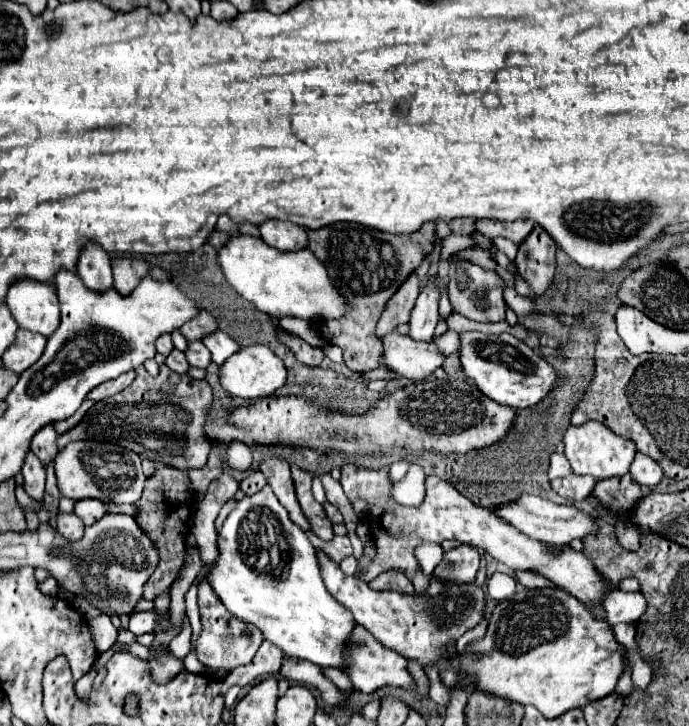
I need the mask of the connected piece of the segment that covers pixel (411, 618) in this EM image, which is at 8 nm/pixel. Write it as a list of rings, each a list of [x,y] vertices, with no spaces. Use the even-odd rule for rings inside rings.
[[[316,549],[322,581],[328,589],[328,593],[344,605],[356,619],[356,623],[364,625],[382,645],[388,645],[390,649],[398,651],[404,657],[418,659],[420,665],[428,665],[438,661],[442,655],[446,661],[440,663],[440,677],[444,685],[452,687],[460,681],[460,673],[454,669],[448,669],[448,649],[446,643],[450,639],[460,637],[466,629],[472,629],[484,615],[484,591],[470,583],[470,585],[446,585],[442,581],[430,581],[426,599],[420,595],[408,597],[394,591],[372,591],[368,583],[344,575],[340,565],[332,561],[324,551]],[[418,617],[418,623],[416,623]]]

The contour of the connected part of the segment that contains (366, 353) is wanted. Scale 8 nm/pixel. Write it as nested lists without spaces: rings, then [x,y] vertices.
[[[332,223],[320,229],[306,229],[308,249],[316,259],[328,269],[334,287],[338,287],[344,297],[348,311],[340,319],[320,319],[316,321],[316,331],[320,337],[338,345],[344,351],[344,365],[352,371],[370,371],[380,367],[382,345],[376,337],[378,317],[388,301],[402,285],[402,281],[416,271],[422,259],[432,251],[434,245],[434,223],[424,223],[418,231],[410,235],[392,235],[376,229],[368,229],[358,223]]]

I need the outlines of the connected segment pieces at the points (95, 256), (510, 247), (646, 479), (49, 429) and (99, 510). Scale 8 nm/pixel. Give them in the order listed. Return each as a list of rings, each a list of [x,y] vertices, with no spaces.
[[[90,241],[86,247],[82,247],[76,271],[92,291],[104,291],[112,287],[112,267],[110,267],[110,255],[102,249],[100,243]]]
[[[496,237],[492,243],[496,245],[496,249],[498,249],[498,251],[506,253],[510,259],[514,259],[514,257],[516,257],[516,249],[518,249],[518,245],[514,245],[512,241],[508,241],[508,239],[502,239],[502,237]]]
[[[636,453],[632,467],[630,467],[630,475],[634,477],[634,481],[646,487],[656,487],[664,477],[660,465],[654,459],[646,457],[644,453]]]
[[[44,425],[44,429],[40,429],[34,437],[32,437],[32,445],[30,449],[36,453],[36,457],[48,465],[56,453],[58,453],[58,445],[56,445],[56,437],[58,433],[54,431],[54,425]]]
[[[82,499],[82,501],[76,501],[76,507],[74,507],[74,513],[84,521],[84,525],[92,525],[94,521],[102,519],[106,511],[108,511],[108,505],[98,499]]]

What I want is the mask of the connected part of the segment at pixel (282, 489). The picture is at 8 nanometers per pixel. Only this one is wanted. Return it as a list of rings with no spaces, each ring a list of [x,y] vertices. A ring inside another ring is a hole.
[[[270,455],[268,459],[264,459],[260,463],[260,471],[266,475],[268,479],[268,485],[274,489],[278,501],[288,509],[290,513],[290,519],[300,525],[302,529],[310,529],[308,527],[308,521],[306,517],[302,515],[300,511],[300,505],[296,501],[296,493],[294,493],[294,483],[292,483],[292,477],[290,477],[290,465],[276,457],[276,455]]]

